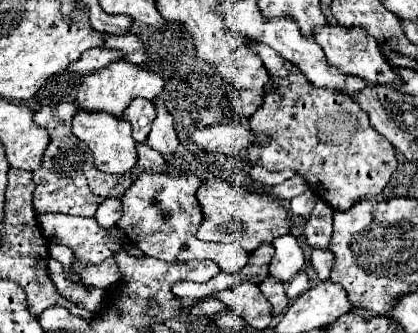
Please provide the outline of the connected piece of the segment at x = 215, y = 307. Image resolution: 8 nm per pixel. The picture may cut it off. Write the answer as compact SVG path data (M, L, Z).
M203 299L199 303L195 303L195 307L191 307L191 313L197 315L197 317L213 317L217 313L221 313L225 309L225 305L219 301L219 299Z

